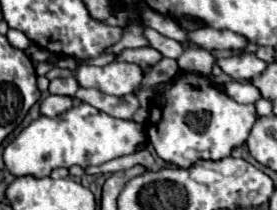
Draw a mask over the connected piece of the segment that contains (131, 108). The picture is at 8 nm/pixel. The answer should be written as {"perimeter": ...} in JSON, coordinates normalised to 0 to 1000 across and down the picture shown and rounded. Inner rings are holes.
{"perimeter":[[[292,414],[271,443],[271,462],[300,490],[336,500],[343,519],[357,519],[401,557],[422,557],[422,567],[473,567],[473,548],[509,510],[487,443],[466,443],[451,462],[408,462],[408,452],[365,443],[357,424],[300,424]]]}

